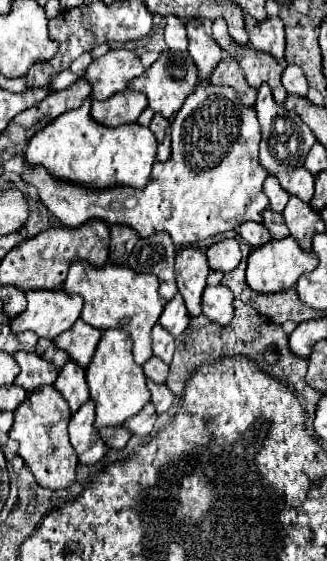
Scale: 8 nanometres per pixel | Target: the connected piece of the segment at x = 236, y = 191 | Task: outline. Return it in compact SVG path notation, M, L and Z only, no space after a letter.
M206 83L206 87L196 87L188 95L186 103L172 121L172 157L168 161L154 163L152 177L144 189L132 189L126 185L92 189L80 183L54 179L44 167L34 167L26 161L20 177L38 189L40 201L66 227L80 227L88 219L104 219L106 223L128 225L136 229L140 237L148 237L158 231L168 231L176 247L186 247L216 233L238 229L246 221L262 221L262 211L268 207L262 183L268 177L268 171L260 165L258 145L260 123L254 107L242 107L242 101L232 87L214 87L212 83Z

